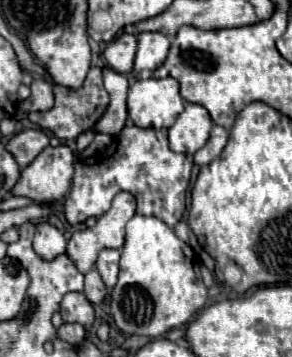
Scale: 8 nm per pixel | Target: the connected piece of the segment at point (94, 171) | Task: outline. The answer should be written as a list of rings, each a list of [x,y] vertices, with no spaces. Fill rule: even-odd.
[[[125,125],[109,145],[111,149],[77,161],[75,179],[65,199],[65,219],[71,225],[85,223],[87,217],[99,217],[111,207],[111,199],[119,191],[127,191],[137,199],[139,215],[154,215],[167,225],[181,221],[185,211],[185,191],[189,189],[193,155],[175,153],[167,143],[167,129],[141,129]]]

